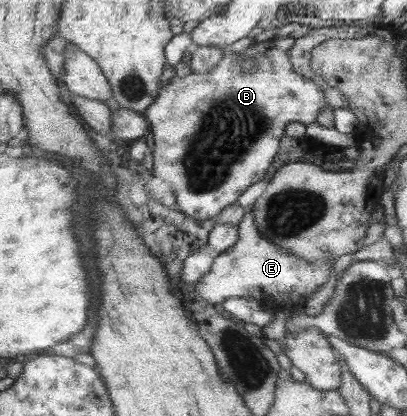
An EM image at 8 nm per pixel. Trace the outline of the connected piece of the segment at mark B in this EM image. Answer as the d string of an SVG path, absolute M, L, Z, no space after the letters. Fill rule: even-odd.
M293 37L271 38L253 43L242 53L226 50L223 59L210 72L175 76L160 89L156 102L145 113L155 139L153 176L171 185L179 211L197 220L219 217L251 185L265 180L289 123L315 123L321 110L330 107L327 93L317 83L295 73L289 55L295 43ZM249 58L257 60L257 69L253 73L245 73L243 68L243 62Z

